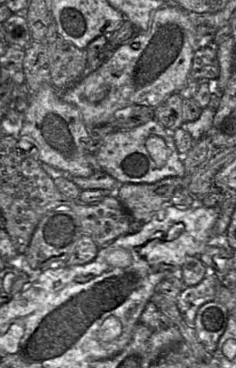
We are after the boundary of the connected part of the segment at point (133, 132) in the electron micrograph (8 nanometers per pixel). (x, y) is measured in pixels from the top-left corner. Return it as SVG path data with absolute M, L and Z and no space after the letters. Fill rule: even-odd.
M155 118L135 128L108 134L95 152L95 156L102 171L116 179L119 184L153 184L167 177L183 177L185 175L183 155L177 150L171 131ZM151 135L157 135L164 139L169 149L168 159L163 166L156 165L146 149L145 142Z

